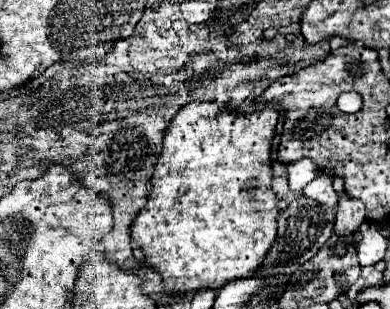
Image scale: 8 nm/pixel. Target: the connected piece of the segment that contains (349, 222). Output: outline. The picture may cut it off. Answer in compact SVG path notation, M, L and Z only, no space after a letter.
M342 194L336 206L336 224L334 224L334 232L336 234L352 234L360 228L360 224L366 220L366 208L362 206L362 202L358 202L356 198L350 198L348 194Z

